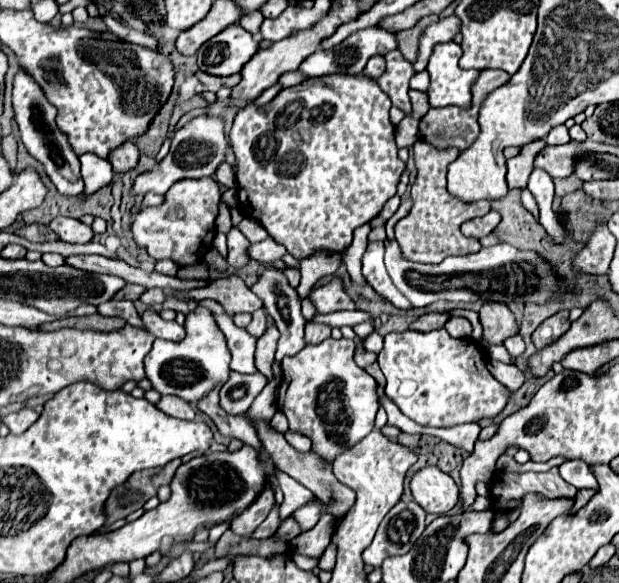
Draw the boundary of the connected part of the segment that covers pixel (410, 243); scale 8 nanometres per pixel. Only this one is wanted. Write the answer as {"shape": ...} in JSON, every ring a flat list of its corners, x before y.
{"shape":[[418,140,414,144,414,160,418,166,416,182,412,184,412,200,414,206,406,218,396,224,396,240,402,248,406,260,434,264,442,262,450,254,472,254,480,250,480,242,476,238,466,238,460,232,460,226,466,220,484,216,490,210,490,202,464,202,448,194,446,190,446,168,460,154,458,148,434,148,426,140]]}

